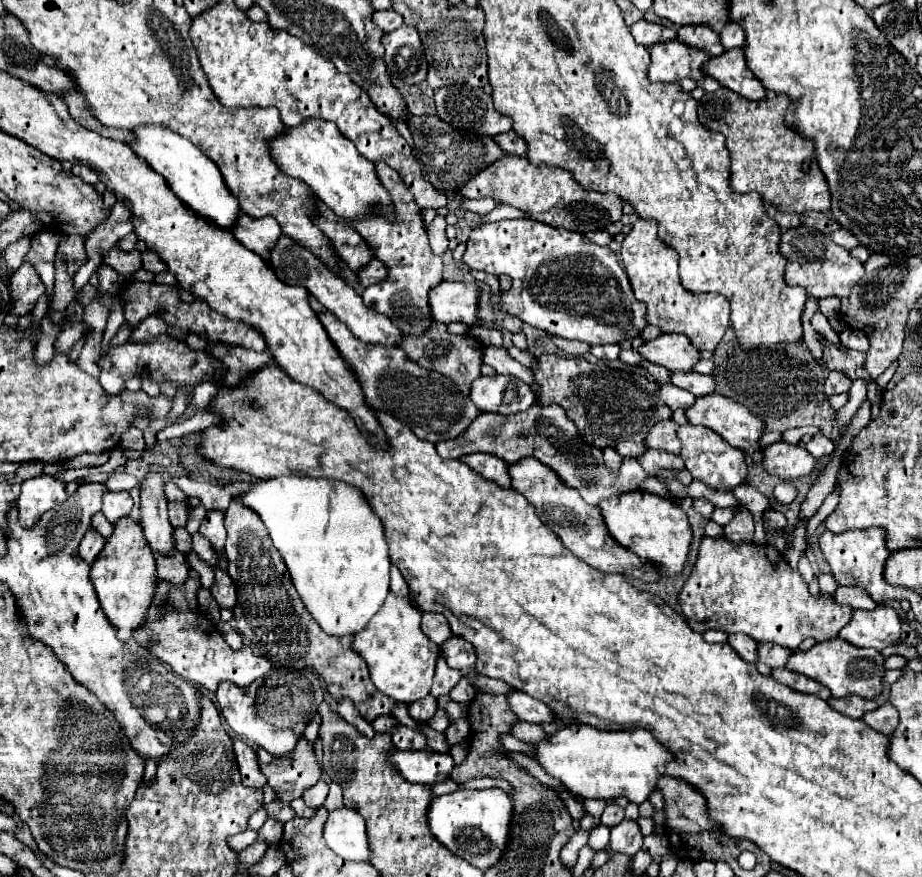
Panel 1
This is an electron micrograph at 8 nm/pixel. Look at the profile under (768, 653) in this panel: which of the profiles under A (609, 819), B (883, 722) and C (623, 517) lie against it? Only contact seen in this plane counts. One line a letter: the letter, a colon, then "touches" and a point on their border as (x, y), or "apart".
A: apart
B: apart
C: apart

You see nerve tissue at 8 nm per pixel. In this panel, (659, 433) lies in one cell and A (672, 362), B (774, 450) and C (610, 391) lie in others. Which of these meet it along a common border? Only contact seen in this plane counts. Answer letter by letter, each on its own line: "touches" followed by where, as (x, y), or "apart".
A: apart
B: apart
C: touches (650, 429)

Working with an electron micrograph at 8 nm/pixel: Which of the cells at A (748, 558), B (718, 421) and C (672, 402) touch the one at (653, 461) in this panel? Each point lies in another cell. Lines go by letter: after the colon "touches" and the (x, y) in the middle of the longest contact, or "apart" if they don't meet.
A: apart
B: apart
C: apart

